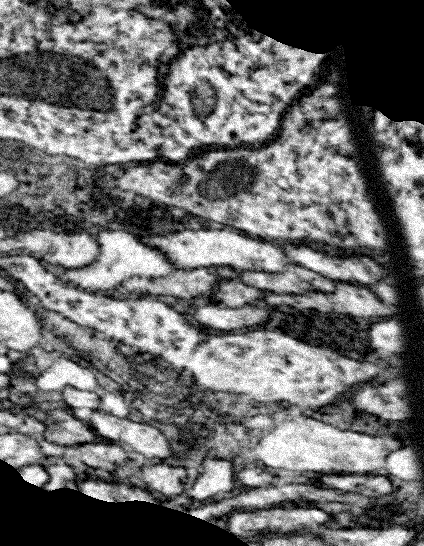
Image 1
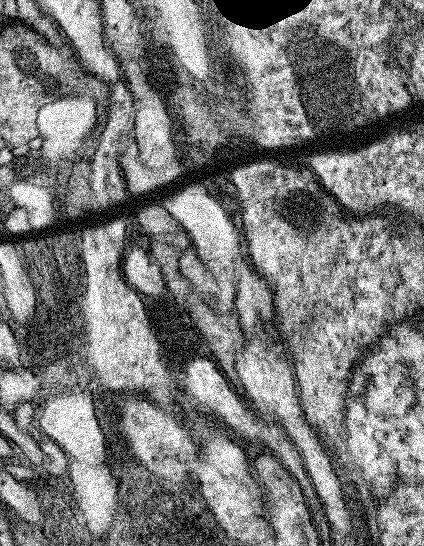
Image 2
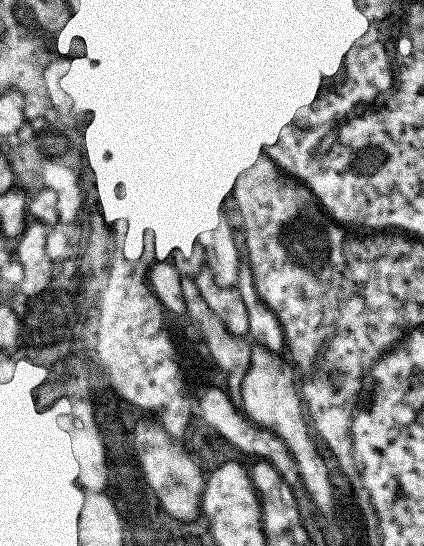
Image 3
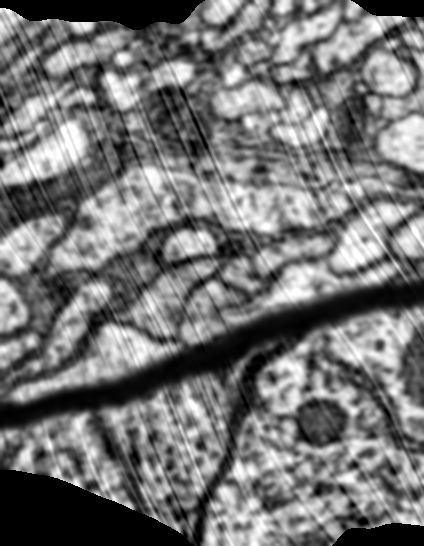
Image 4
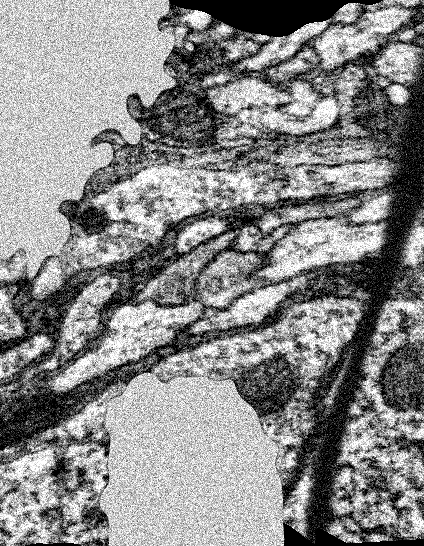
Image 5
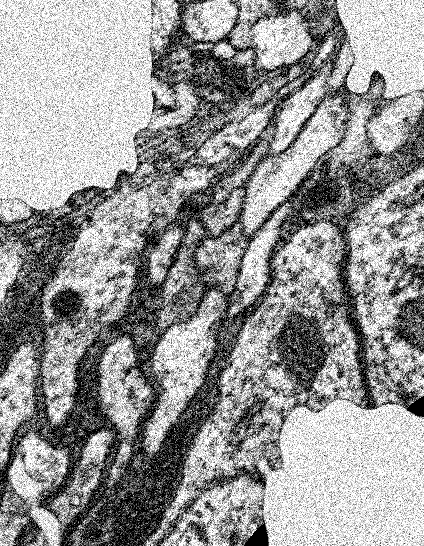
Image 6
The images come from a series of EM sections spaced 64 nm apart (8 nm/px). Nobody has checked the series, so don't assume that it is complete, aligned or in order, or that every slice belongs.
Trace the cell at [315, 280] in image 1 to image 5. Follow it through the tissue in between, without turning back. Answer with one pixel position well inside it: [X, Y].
[231, 274]

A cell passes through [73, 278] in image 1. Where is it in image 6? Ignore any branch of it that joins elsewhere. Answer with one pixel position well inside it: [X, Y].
[295, 112]

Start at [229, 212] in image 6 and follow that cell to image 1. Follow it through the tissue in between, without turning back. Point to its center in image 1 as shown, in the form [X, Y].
[232, 292]

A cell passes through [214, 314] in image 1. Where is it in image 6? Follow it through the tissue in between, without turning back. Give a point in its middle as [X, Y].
[162, 256]

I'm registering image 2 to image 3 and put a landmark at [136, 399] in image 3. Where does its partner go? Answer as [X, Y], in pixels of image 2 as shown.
[129, 388]

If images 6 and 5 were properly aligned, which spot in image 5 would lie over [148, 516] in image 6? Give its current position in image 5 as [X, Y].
[28, 428]

